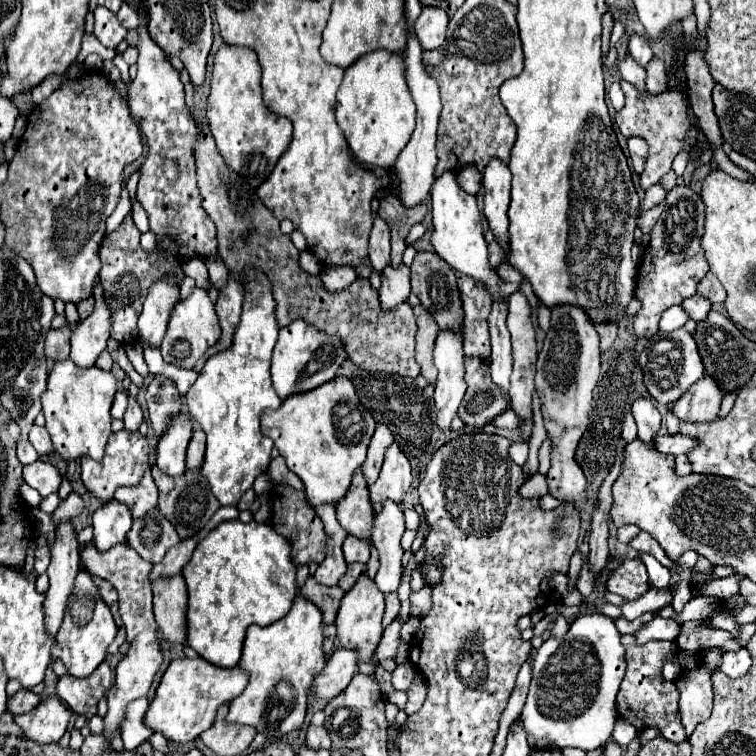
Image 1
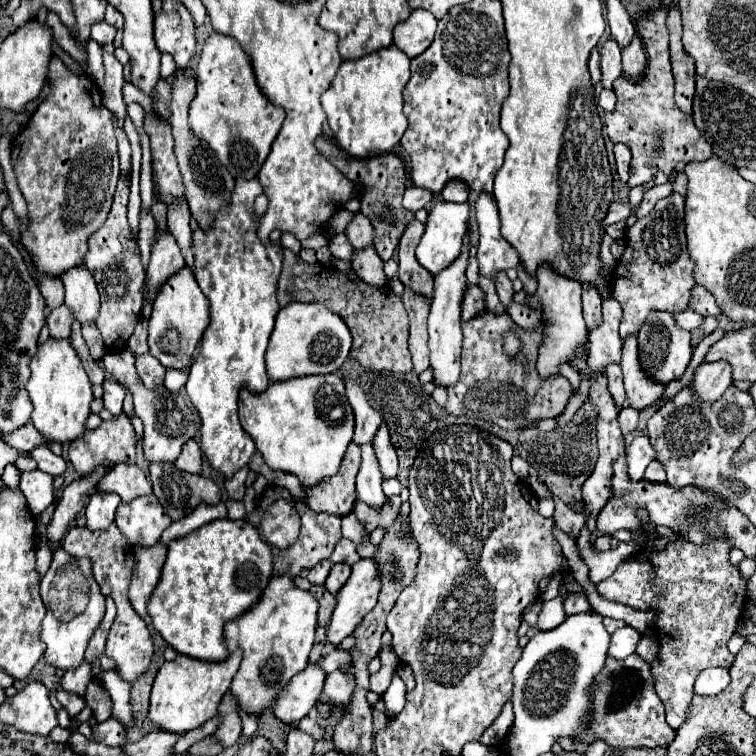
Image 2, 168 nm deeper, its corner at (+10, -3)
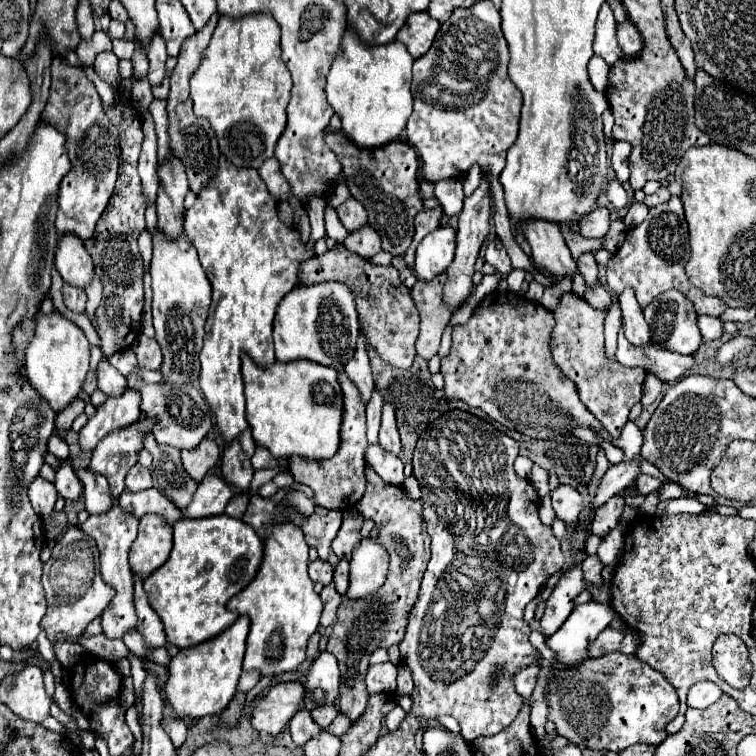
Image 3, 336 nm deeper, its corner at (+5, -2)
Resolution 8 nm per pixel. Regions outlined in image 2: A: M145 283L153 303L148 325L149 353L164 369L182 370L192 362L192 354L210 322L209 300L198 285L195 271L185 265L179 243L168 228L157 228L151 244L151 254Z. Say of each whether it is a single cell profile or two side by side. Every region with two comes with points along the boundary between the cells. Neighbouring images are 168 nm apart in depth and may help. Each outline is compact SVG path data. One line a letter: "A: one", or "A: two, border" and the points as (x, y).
A: two, border (185, 265), (174, 271), (156, 289), (153, 301)

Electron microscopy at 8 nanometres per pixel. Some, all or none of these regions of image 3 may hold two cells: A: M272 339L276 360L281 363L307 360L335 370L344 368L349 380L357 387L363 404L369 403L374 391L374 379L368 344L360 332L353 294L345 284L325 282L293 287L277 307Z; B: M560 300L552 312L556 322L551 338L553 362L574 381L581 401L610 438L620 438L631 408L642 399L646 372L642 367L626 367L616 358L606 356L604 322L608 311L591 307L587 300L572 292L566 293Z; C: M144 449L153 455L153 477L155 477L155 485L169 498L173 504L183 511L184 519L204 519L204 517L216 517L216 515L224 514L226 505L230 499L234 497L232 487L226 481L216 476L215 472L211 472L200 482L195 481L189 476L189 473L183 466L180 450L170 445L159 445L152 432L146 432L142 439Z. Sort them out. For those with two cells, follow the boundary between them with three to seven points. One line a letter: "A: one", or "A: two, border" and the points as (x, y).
A: two, border (361, 333), (356, 340), (352, 356), (344, 367)
B: one
C: two, border (199, 482), (190, 502), (183, 511)

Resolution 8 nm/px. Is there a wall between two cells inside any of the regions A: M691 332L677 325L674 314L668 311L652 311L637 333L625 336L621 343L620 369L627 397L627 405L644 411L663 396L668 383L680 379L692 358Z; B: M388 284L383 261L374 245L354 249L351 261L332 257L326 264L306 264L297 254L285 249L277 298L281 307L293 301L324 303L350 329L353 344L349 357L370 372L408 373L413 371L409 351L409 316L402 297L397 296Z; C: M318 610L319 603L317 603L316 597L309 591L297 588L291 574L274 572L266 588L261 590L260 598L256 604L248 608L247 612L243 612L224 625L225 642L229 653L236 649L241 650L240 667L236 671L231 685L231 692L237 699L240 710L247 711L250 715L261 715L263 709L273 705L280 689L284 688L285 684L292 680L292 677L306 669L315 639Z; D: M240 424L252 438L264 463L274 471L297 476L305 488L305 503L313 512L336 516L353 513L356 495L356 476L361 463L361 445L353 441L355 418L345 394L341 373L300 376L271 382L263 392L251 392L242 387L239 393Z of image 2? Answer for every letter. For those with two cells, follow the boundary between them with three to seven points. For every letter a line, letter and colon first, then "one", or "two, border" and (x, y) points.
A: two, border (637, 333), (638, 357), (641, 368), (652, 379), (667, 383)
B: two, border (351, 261), (351, 268), (366, 282), (377, 286), (387, 285)
C: one
D: two, border (353, 441), (347, 446), (339, 467), (333, 475), (324, 477), (318, 483), (305, 488)

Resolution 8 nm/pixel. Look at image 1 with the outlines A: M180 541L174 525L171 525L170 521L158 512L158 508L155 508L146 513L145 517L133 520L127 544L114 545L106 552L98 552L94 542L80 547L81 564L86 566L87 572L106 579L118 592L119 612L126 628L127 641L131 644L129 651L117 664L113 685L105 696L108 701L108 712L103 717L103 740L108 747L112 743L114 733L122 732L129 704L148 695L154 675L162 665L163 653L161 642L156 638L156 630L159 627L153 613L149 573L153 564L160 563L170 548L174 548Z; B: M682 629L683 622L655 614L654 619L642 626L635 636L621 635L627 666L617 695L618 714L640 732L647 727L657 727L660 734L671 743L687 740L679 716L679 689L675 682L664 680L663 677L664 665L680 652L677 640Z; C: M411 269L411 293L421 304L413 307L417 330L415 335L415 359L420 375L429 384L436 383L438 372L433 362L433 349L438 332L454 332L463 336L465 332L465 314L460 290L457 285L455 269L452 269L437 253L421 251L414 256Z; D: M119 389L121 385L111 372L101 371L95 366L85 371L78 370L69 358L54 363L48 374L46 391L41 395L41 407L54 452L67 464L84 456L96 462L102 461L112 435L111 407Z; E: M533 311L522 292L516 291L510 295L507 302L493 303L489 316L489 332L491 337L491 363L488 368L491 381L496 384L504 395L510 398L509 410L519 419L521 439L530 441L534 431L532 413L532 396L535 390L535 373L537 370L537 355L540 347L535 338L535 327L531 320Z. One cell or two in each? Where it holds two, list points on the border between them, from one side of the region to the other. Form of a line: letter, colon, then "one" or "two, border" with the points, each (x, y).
A: two, border (126, 544), (143, 559), (152, 564)
B: two, border (635, 636), (634, 638), (638, 643), (652, 639), (676, 641)
C: two, border (421, 303), (437, 325), (439, 331)
D: one
E: two, border (507, 302), (506, 328), (510, 335), (512, 357), (512, 372), (509, 378), (508, 394)

